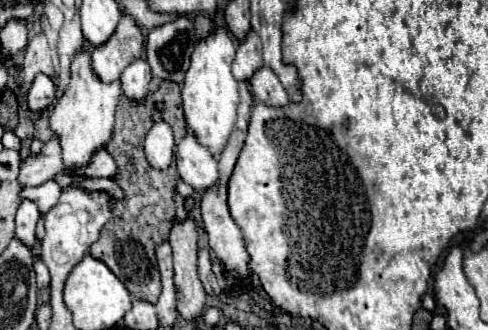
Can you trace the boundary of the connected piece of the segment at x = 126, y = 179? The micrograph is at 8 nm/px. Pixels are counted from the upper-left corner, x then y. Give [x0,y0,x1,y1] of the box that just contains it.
[89,81,187,303]

